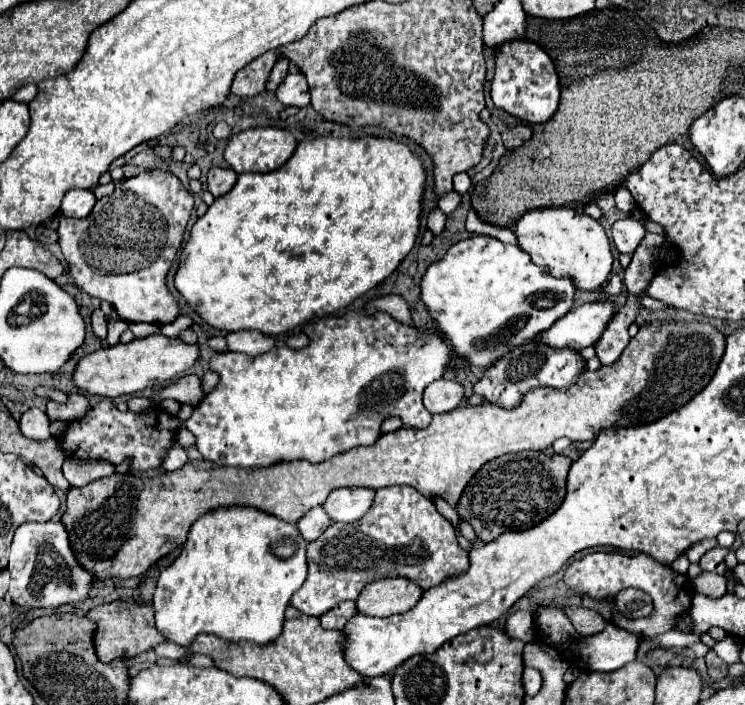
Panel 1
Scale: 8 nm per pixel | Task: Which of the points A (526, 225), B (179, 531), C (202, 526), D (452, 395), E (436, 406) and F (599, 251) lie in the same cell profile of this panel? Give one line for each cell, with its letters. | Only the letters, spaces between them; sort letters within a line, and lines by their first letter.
A F
B
C
D E

